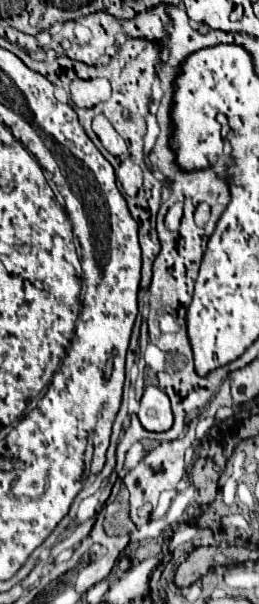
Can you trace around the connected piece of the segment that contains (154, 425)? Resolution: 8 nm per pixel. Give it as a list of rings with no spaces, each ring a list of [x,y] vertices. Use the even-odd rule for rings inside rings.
[[[146,386],[140,401],[140,423],[148,431],[166,431],[172,427],[172,409],[168,396],[156,386]]]

